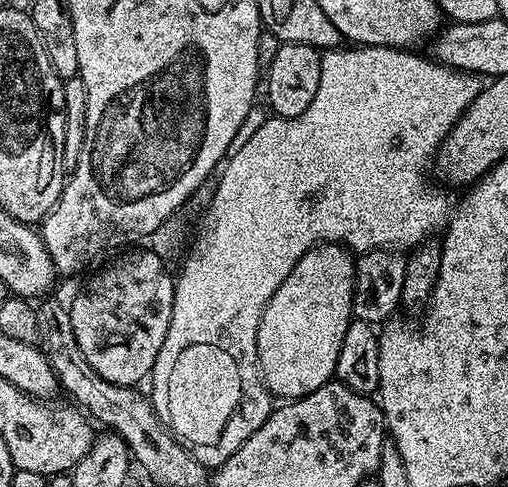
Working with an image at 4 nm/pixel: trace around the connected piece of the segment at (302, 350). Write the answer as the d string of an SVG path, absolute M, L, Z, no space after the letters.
M324 244L309 248L300 262L284 278L280 290L272 294L260 318L256 346L258 347L258 366L263 384L271 397L289 402L301 396L320 390L330 380L335 379L336 358L340 358L340 346L344 346L344 334L354 314L354 262L355 257L349 248L342 244Z

